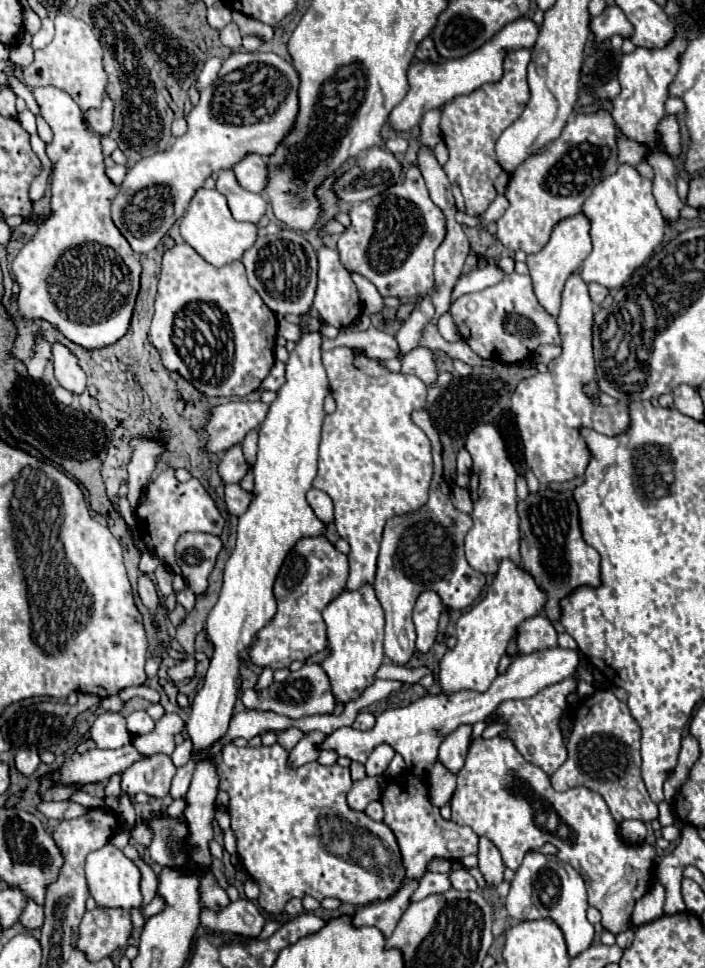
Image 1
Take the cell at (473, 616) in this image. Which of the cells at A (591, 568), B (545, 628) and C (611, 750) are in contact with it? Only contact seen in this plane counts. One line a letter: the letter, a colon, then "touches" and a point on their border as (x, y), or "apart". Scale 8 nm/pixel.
A: touches (537, 586)
B: touches (523, 621)
C: apart

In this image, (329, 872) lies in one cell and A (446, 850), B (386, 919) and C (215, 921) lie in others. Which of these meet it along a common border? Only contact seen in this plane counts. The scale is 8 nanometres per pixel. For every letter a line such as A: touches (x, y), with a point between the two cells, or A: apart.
A: touches (399, 850)
B: touches (380, 900)
C: touches (263, 911)

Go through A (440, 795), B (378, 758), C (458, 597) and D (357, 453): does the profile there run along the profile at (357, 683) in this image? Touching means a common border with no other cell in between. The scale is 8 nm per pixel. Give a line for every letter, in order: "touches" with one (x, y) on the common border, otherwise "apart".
A: apart
B: apart
C: touches (384, 618)
D: touches (359, 586)

